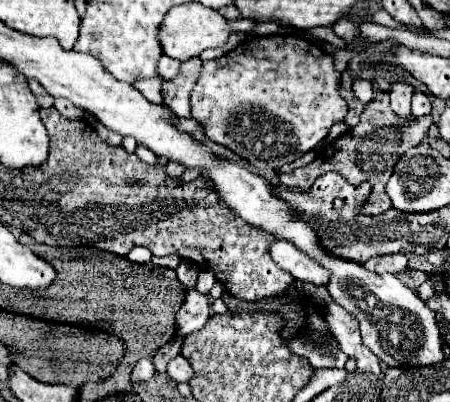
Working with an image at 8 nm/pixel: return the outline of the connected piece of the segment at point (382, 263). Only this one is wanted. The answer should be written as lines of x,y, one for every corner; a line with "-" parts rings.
394,253
394,255
380,255
380,257
372,257
364,263
366,267
370,267
370,271
374,273
402,273
406,269
410,269
408,259
404,253

